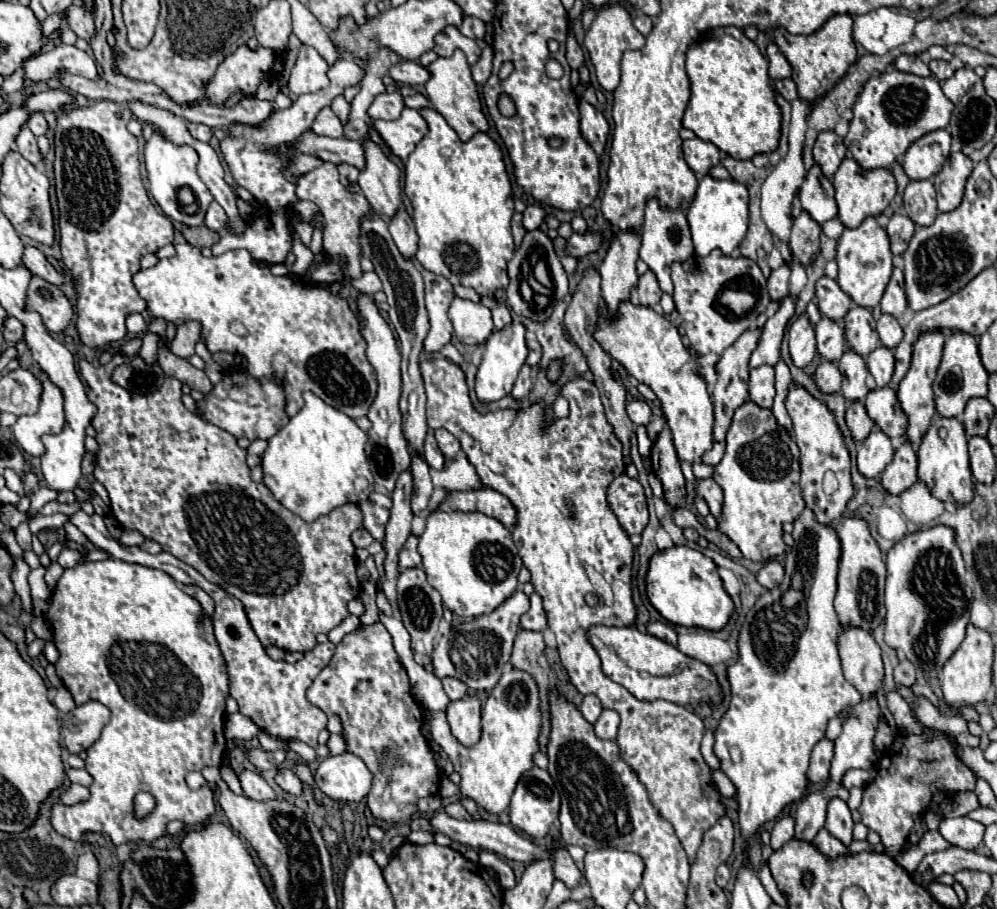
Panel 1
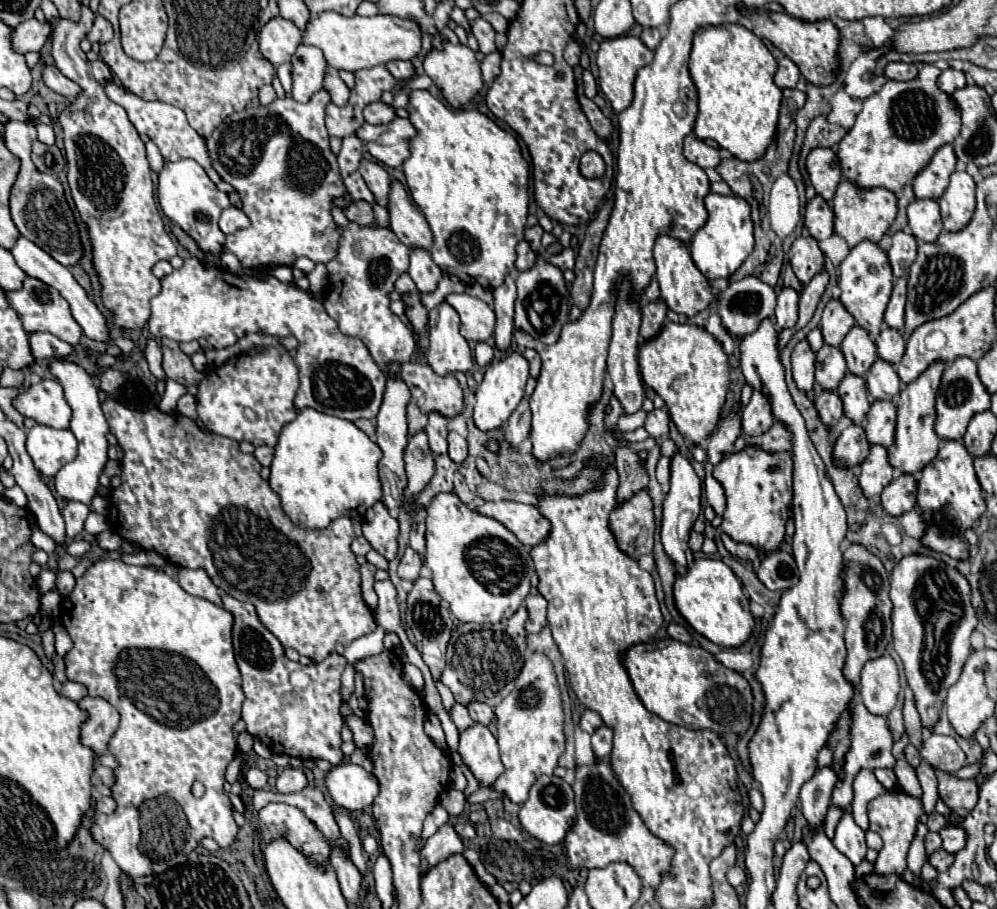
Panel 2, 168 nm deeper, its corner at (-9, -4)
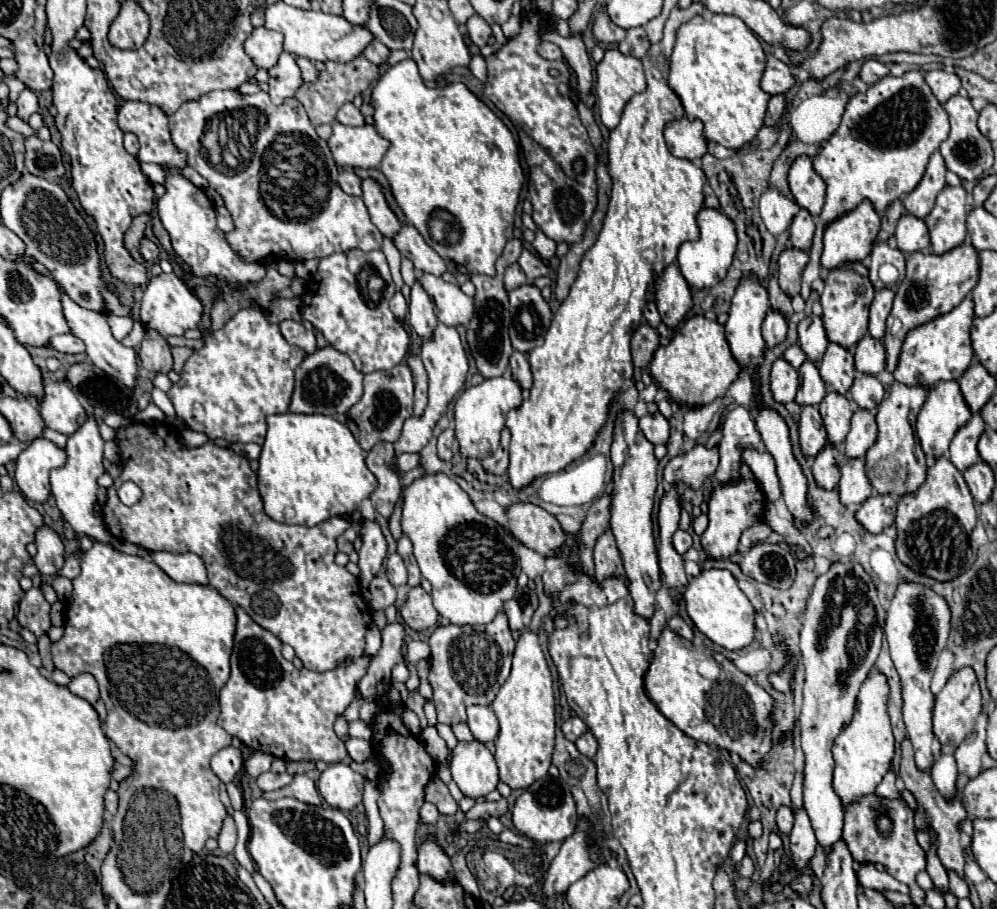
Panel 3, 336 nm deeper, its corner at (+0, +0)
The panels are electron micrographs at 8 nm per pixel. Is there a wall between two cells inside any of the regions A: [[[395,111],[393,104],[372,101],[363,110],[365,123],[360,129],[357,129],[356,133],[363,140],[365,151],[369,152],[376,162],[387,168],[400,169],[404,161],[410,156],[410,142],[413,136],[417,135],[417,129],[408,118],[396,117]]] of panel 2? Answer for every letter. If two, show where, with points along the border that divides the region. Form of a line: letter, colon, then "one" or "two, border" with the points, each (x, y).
A: two, border (396, 118), (390, 122), (380, 124), (365, 122)

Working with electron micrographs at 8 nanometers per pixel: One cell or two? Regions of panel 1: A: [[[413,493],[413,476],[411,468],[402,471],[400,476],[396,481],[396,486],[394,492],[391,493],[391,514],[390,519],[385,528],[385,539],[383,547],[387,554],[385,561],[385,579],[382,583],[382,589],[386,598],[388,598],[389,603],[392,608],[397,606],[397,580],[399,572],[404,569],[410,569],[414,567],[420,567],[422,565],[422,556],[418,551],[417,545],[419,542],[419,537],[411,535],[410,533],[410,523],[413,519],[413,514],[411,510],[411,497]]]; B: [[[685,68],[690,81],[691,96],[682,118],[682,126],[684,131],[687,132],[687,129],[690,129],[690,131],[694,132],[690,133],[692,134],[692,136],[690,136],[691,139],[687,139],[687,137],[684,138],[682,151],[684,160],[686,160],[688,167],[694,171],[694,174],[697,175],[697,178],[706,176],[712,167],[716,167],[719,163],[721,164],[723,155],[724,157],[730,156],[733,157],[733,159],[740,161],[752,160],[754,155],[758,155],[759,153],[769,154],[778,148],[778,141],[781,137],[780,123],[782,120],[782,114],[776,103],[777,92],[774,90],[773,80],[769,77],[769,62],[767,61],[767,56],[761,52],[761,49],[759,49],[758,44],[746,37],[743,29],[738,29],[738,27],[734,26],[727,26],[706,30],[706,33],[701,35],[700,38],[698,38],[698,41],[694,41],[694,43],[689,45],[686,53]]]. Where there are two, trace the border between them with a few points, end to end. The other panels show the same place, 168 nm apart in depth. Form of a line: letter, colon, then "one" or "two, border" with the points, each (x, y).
A: two, border (410, 534), (397, 553), (397, 568), (399, 571)
B: two, border (692, 135), (694, 134), (703, 140), (711, 142), (722, 155)

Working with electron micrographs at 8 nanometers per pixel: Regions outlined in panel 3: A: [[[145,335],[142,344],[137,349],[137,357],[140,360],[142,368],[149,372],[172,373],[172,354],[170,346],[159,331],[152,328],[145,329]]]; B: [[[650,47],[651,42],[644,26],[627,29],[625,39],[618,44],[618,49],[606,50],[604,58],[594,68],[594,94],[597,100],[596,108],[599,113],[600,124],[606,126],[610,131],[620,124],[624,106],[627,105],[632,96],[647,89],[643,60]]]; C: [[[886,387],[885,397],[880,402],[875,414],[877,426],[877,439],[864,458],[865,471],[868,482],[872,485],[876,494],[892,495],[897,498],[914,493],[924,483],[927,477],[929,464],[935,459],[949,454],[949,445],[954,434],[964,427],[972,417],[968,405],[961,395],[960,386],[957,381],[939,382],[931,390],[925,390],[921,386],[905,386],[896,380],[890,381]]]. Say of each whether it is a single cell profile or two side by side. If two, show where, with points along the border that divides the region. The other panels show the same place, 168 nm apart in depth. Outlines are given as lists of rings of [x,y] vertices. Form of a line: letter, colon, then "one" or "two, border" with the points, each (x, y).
A: one
B: two, border (617, 50), (630, 54), (642, 60)
C: two, border (927, 390), (925, 400), (915, 419), (914, 434), (924, 453), (925, 459), (929, 463)

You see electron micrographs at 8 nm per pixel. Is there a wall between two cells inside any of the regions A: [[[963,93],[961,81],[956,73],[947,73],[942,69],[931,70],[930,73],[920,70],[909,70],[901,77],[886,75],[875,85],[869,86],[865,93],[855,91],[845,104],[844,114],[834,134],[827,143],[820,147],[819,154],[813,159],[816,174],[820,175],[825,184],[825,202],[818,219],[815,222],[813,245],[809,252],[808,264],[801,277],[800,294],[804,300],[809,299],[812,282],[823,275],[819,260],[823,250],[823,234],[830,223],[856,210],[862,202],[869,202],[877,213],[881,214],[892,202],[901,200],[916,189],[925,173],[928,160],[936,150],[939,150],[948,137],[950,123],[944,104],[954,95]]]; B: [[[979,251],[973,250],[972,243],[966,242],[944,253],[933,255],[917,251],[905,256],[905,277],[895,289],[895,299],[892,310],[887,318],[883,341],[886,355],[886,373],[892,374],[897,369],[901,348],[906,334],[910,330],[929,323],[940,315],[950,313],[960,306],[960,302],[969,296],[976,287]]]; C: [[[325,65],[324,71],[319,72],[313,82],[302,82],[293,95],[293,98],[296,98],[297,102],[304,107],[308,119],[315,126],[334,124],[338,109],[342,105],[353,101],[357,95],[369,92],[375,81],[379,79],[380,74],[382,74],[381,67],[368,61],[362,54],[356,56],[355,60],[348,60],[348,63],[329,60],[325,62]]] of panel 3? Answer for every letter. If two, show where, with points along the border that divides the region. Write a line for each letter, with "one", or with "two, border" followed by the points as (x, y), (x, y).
A: two, border (925, 71), (923, 76), (924, 82), (942, 105)
B: one
C: one

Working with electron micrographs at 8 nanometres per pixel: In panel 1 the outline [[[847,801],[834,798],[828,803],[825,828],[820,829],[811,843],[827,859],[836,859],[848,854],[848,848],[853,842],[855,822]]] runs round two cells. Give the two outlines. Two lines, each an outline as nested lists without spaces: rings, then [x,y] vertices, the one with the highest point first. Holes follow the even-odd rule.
[[[834,798],[828,803],[825,829],[847,847],[853,842],[853,829],[855,822],[847,801]]]
[[[825,828],[818,831],[818,834],[812,839],[811,843],[820,853],[822,853],[822,855],[824,855],[824,857],[827,857],[827,859],[834,860],[837,857],[841,857],[841,855],[848,854],[846,845],[835,837],[832,837]]]

